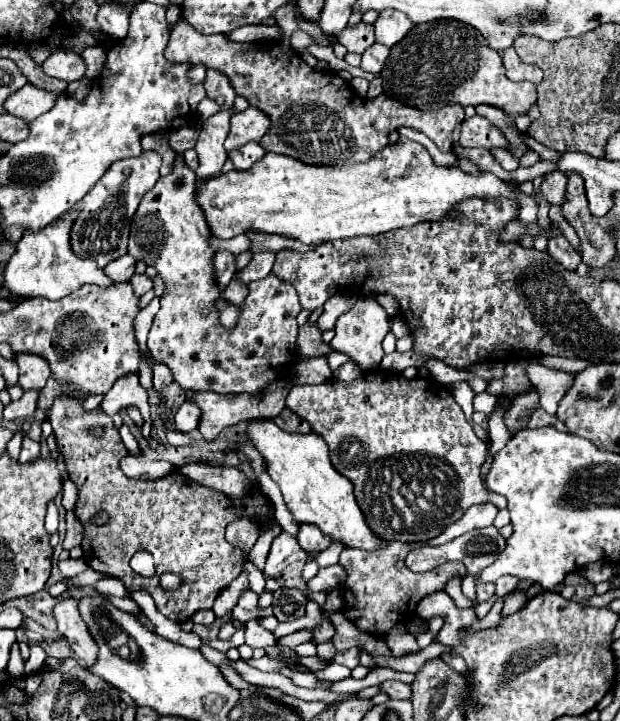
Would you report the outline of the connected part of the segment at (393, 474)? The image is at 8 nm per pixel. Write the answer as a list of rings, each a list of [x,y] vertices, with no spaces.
[[[367,370],[363,372],[359,378],[355,378],[353,382],[339,382],[339,380],[327,380],[323,384],[317,386],[293,386],[289,396],[287,396],[287,408],[291,408],[295,414],[299,414],[301,418],[305,418],[311,424],[311,430],[317,432],[319,436],[323,436],[323,440],[329,446],[329,456],[333,466],[337,468],[337,472],[341,472],[343,476],[347,476],[353,486],[355,486],[355,500],[369,524],[369,528],[375,532],[375,536],[379,536],[381,540],[399,540],[399,542],[427,542],[435,536],[439,536],[449,524],[457,522],[465,510],[473,504],[483,504],[483,502],[495,502],[499,510],[507,508],[507,500],[504,496],[485,490],[481,486],[481,466],[487,460],[487,444],[475,436],[473,428],[469,426],[469,422],[465,420],[465,414],[461,410],[461,406],[453,400],[453,392],[449,386],[443,386],[435,380],[427,380],[427,378],[403,378],[401,374],[389,374],[389,372],[381,372],[381,370]]]

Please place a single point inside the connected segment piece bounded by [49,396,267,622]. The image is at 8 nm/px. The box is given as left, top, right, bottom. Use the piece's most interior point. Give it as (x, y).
(182, 523)

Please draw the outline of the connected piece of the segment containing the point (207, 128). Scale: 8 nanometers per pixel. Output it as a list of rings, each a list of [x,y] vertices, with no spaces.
[[[234,107],[223,110],[219,114],[213,114],[203,122],[199,140],[195,144],[195,150],[199,154],[199,164],[203,172],[199,172],[199,178],[211,178],[221,172],[227,152],[223,148],[223,142],[229,132],[229,118],[235,112]]]

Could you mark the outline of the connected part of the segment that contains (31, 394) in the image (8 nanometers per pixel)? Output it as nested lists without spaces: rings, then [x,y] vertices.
[[[25,390],[21,400],[11,402],[11,404],[5,406],[5,418],[7,420],[15,420],[15,418],[33,416],[33,412],[37,408],[37,398],[39,398],[39,390]]]

